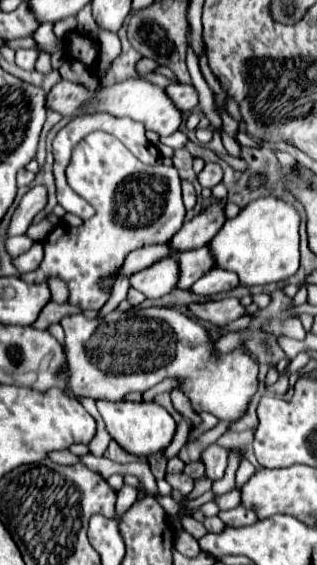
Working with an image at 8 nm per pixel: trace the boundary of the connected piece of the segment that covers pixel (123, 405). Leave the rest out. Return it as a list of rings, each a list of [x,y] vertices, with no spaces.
[[[98,400],[96,402],[100,416],[106,422],[108,434],[130,454],[134,456],[150,456],[160,450],[164,450],[176,434],[176,422],[174,418],[158,404],[154,402],[106,402]]]

